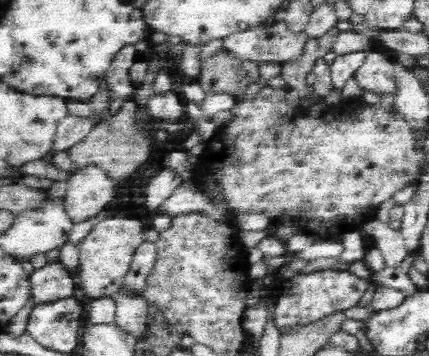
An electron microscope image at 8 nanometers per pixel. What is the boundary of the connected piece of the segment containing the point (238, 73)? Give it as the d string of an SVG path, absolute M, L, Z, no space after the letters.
M219 49L203 62L197 81L207 95L225 91L238 99L248 93L249 84L257 82L259 76L257 63L235 61Z

